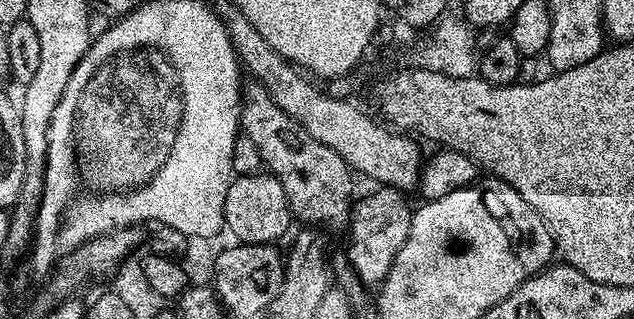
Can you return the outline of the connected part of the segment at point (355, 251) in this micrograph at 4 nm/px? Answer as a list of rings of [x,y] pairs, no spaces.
[[[384,186],[376,189],[370,196],[365,196],[356,201],[351,209],[351,219],[347,225],[349,232],[349,252],[347,259],[353,269],[358,272],[361,279],[372,282],[384,273],[387,268],[387,258],[392,258],[403,246],[403,242],[409,233],[413,212],[405,201],[404,191],[387,188]]]

